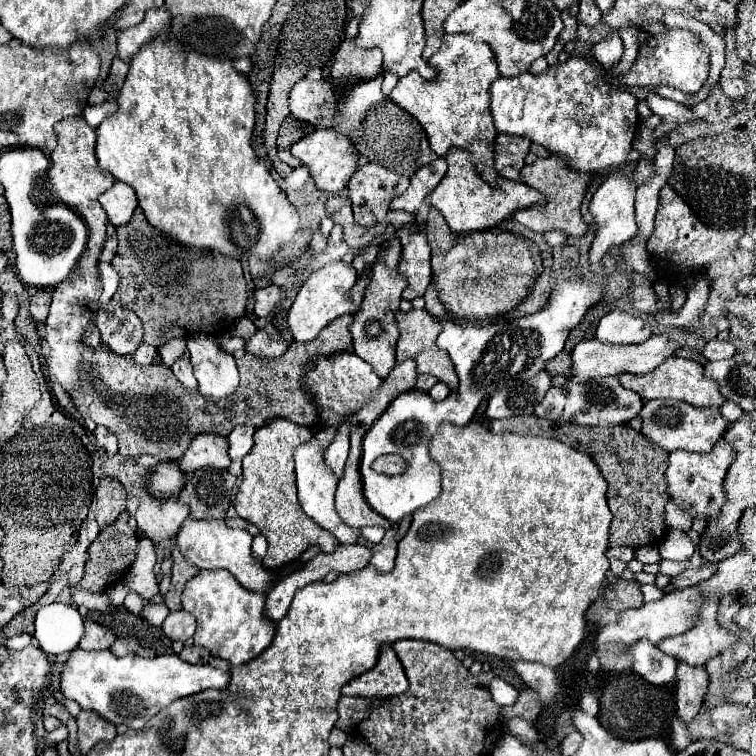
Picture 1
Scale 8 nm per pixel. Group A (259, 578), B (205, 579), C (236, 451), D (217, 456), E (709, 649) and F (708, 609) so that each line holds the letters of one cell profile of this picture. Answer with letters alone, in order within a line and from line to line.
A
B
C
D
E F

